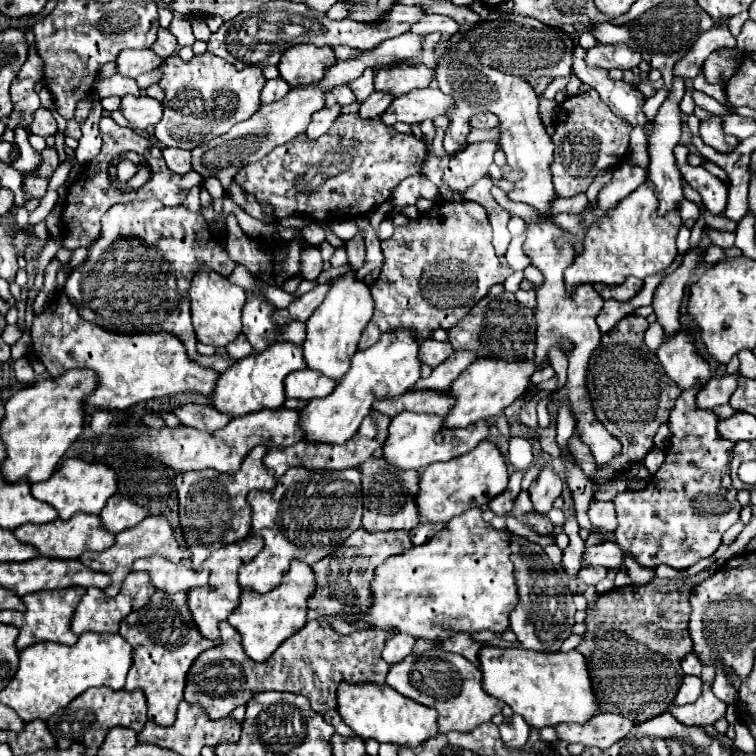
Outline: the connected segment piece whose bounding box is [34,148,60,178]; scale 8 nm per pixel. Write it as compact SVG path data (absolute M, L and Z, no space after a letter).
M46 148L46 150L42 150L42 158L44 158L44 162L42 162L42 166L38 168L38 172L34 172L36 176L44 176L44 178L50 178L52 176L52 172L58 168L58 154L56 154L56 150L54 148Z

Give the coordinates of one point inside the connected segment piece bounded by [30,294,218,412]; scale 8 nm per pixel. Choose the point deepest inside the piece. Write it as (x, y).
(131, 368)

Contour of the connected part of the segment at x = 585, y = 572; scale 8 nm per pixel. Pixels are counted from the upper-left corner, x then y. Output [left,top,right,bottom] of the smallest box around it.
[578,566,606,586]

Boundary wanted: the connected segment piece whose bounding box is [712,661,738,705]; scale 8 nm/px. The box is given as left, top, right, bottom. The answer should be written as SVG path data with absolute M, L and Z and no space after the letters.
M720 661L715 663L716 675L712 684L712 691L715 696L725 702L727 705L734 705L737 703L738 691L726 678L723 665Z

